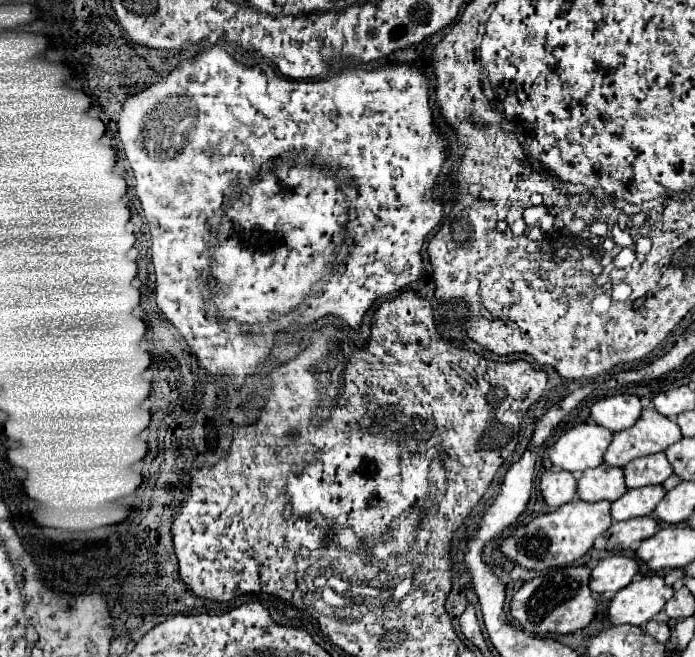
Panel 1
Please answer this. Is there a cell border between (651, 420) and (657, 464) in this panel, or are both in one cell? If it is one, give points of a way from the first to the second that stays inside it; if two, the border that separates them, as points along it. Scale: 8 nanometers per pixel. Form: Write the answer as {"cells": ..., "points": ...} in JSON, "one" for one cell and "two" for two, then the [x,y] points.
{"cells":"two","points":[[623,468],[627,464],[630,464],[633,460],[639,459],[640,457],[650,456],[651,454],[658,454],[659,452],[665,453]]}

